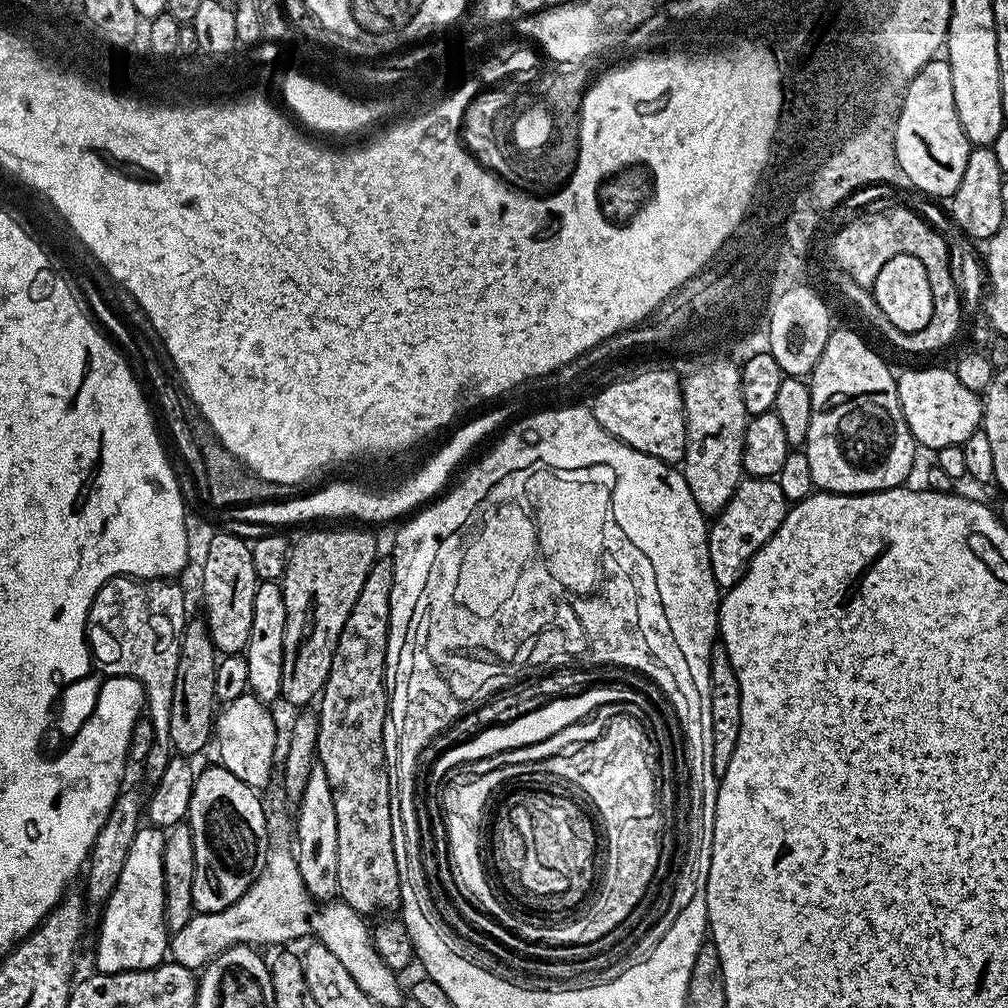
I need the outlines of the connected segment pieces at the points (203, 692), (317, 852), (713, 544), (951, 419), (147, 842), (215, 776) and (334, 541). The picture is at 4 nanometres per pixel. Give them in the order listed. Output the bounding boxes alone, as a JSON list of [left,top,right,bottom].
[[168,618,218,758],[294,762,338,901],[708,476,790,590],[896,368,984,450],[96,826,170,973],[186,766,270,913],[281,526,378,706]]

